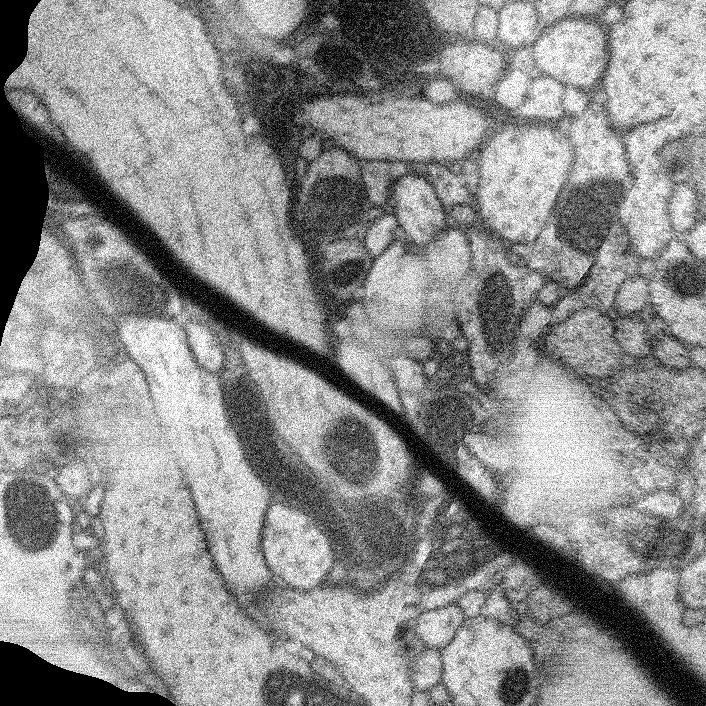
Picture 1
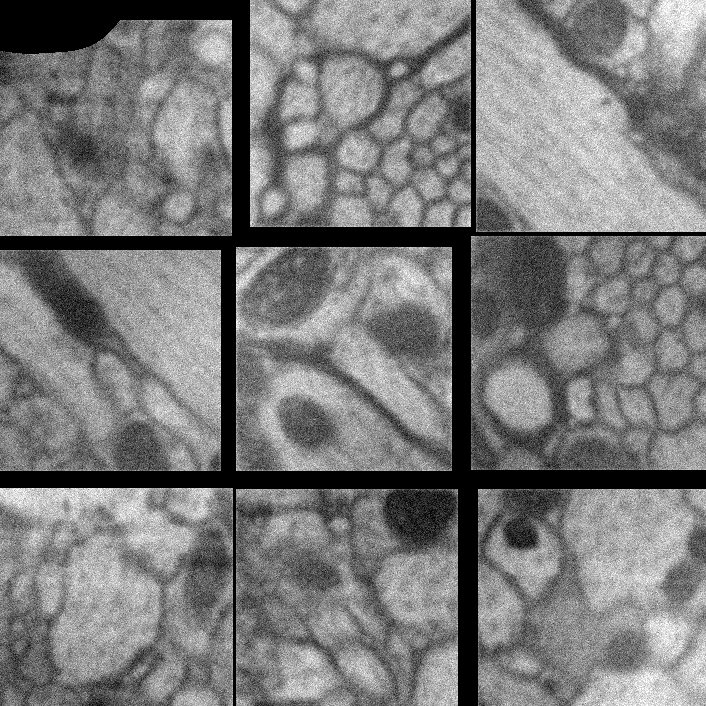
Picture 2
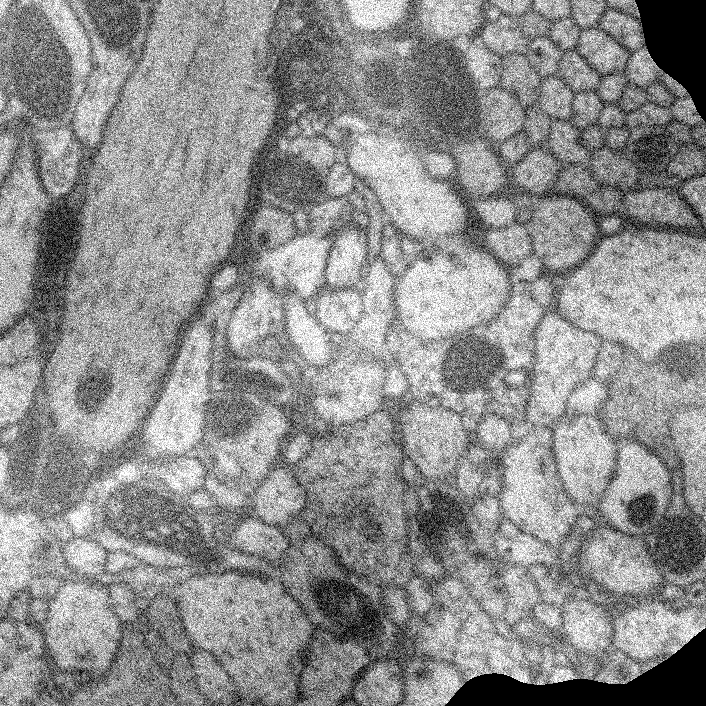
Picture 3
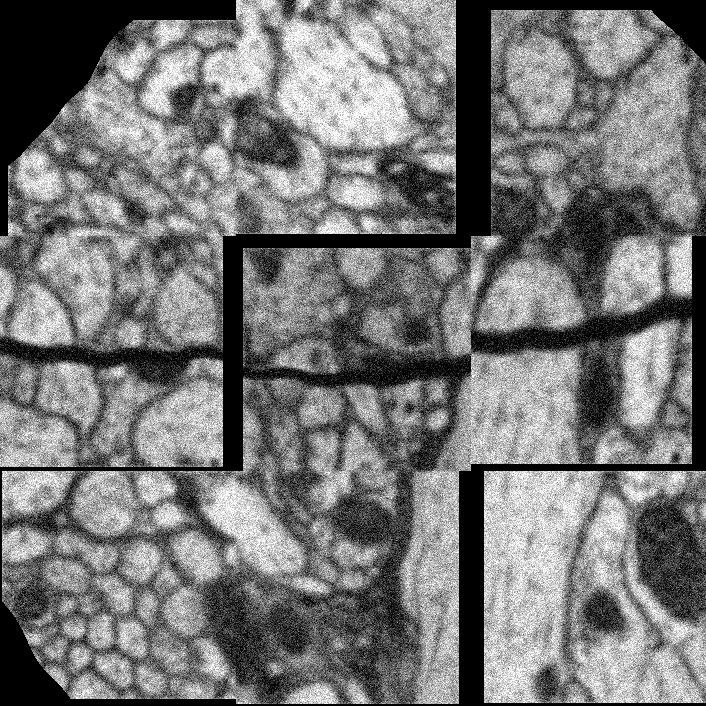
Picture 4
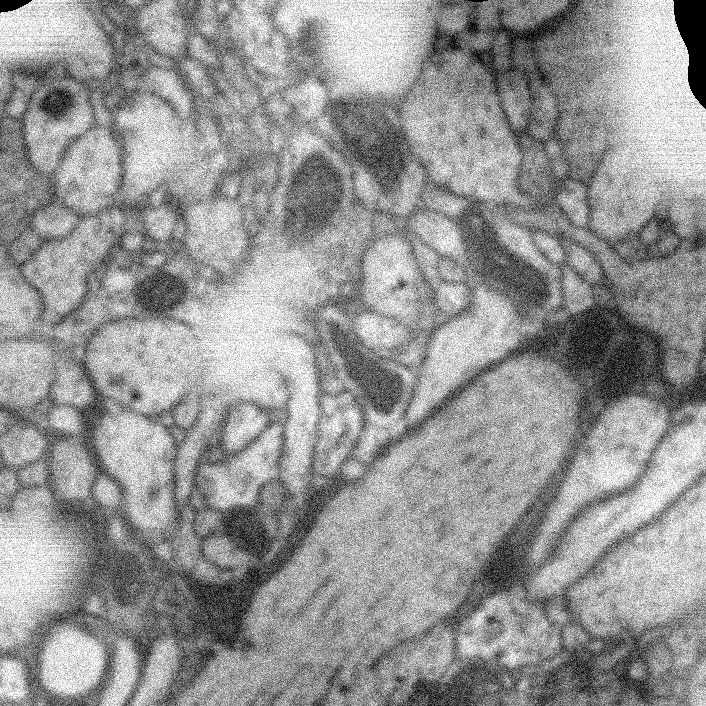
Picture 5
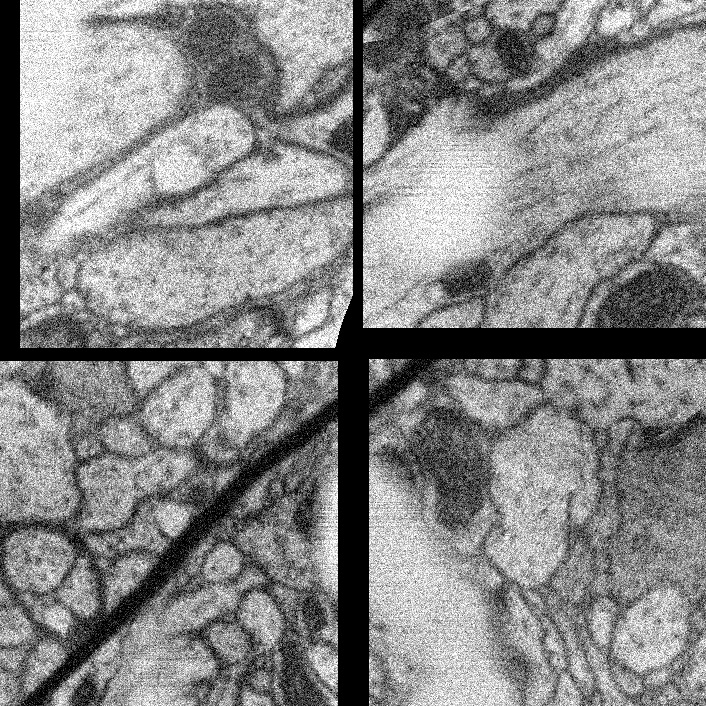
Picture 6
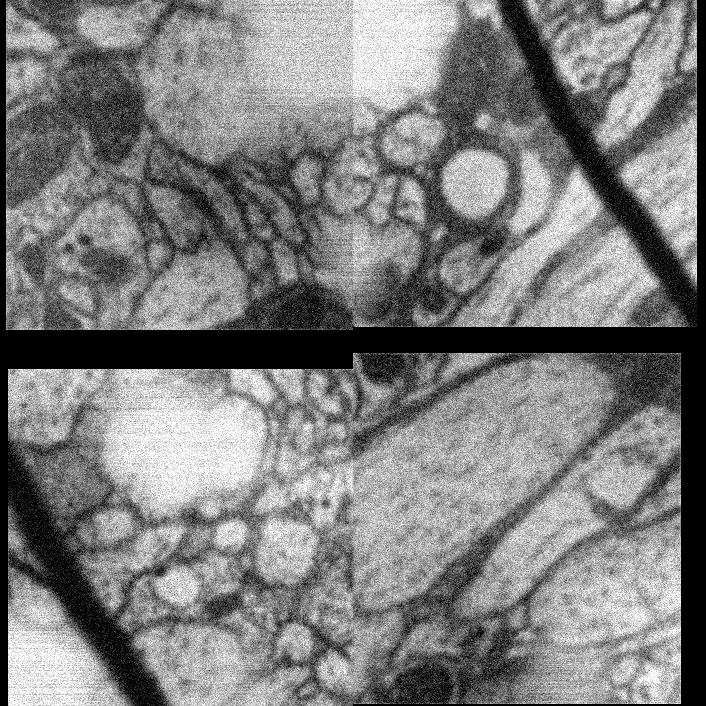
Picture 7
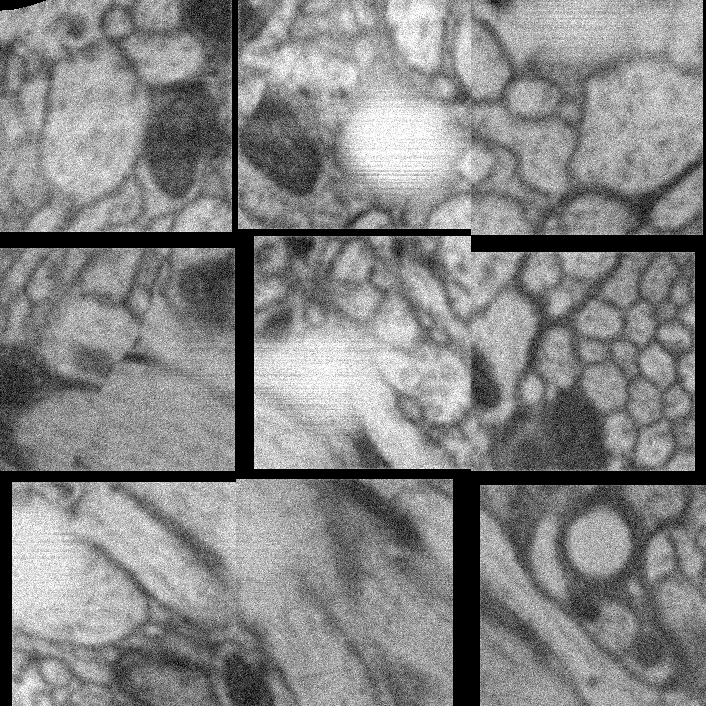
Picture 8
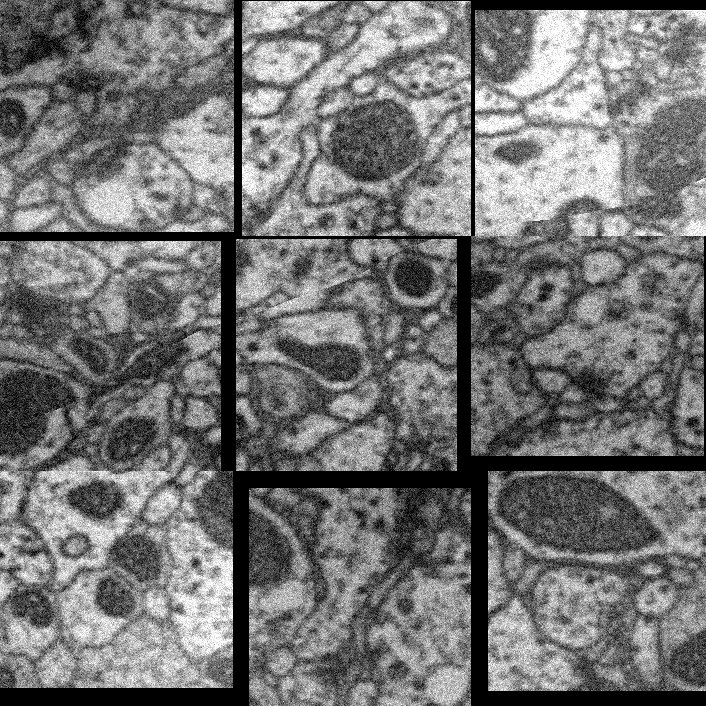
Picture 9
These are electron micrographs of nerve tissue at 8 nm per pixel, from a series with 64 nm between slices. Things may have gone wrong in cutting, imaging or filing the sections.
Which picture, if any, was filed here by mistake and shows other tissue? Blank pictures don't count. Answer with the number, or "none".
9

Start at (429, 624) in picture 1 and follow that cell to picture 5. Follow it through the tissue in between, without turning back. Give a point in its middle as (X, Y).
(581, 259)

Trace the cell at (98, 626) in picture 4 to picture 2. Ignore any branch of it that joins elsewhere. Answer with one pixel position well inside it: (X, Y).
(433, 188)

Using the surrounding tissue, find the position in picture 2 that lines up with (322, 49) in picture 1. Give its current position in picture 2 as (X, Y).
(488, 337)

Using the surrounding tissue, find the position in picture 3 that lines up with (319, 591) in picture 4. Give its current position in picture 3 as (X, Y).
(352, 120)

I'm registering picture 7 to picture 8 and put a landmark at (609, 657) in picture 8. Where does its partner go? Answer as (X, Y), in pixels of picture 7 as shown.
(470, 295)

